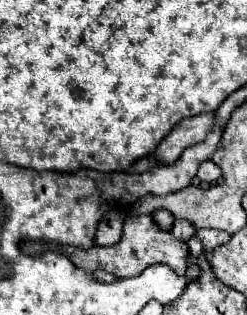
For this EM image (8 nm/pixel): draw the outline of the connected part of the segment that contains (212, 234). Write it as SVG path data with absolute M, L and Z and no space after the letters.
M202 229L202 231L196 231L196 237L202 239L204 253L208 253L210 249L214 249L214 247L230 241L230 235L226 231L218 231L218 229Z

